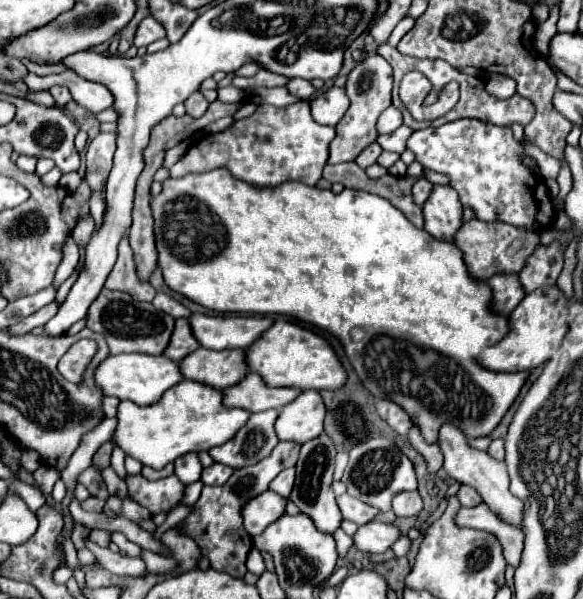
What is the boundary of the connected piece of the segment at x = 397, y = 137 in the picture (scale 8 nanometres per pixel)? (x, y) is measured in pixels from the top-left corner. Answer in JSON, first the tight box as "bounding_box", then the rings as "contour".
{"bounding_box":[378,126,414,154],"contour":[[[400,126],[396,132],[388,134],[388,136],[378,136],[378,144],[382,146],[382,150],[388,150],[388,152],[396,152],[396,154],[402,154],[406,150],[406,140],[410,138],[414,130],[408,128],[408,126]]]}

